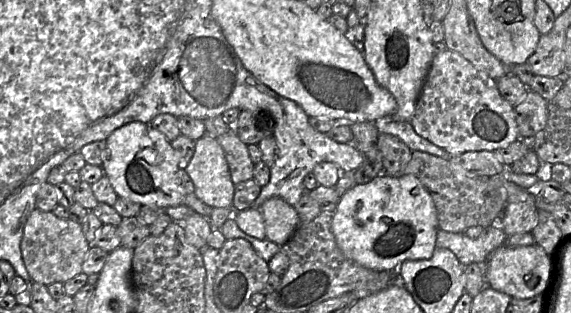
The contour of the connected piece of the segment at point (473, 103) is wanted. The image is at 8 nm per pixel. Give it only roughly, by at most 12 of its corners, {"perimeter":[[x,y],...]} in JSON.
{"perimeter":[[437,51],[410,124],[451,156],[519,138],[497,81]]}

